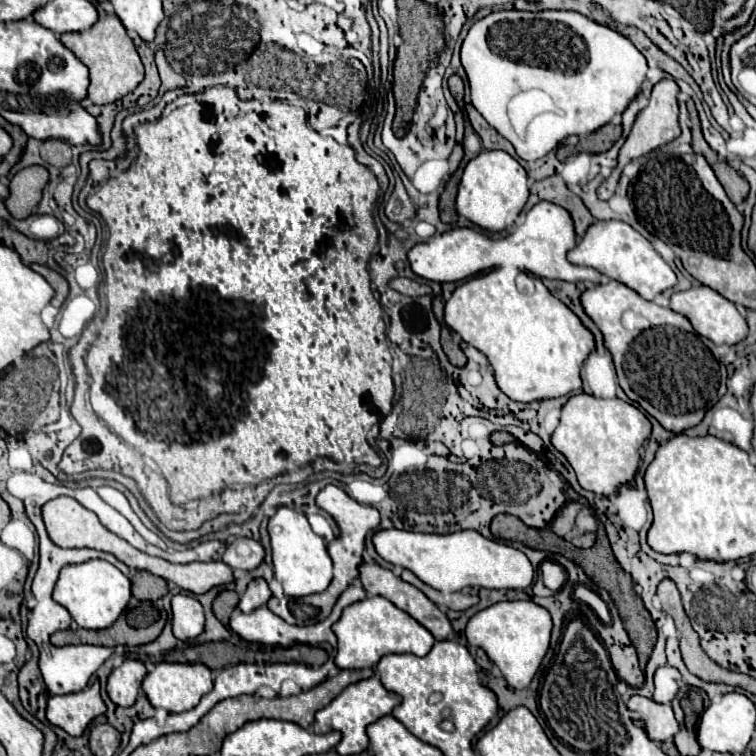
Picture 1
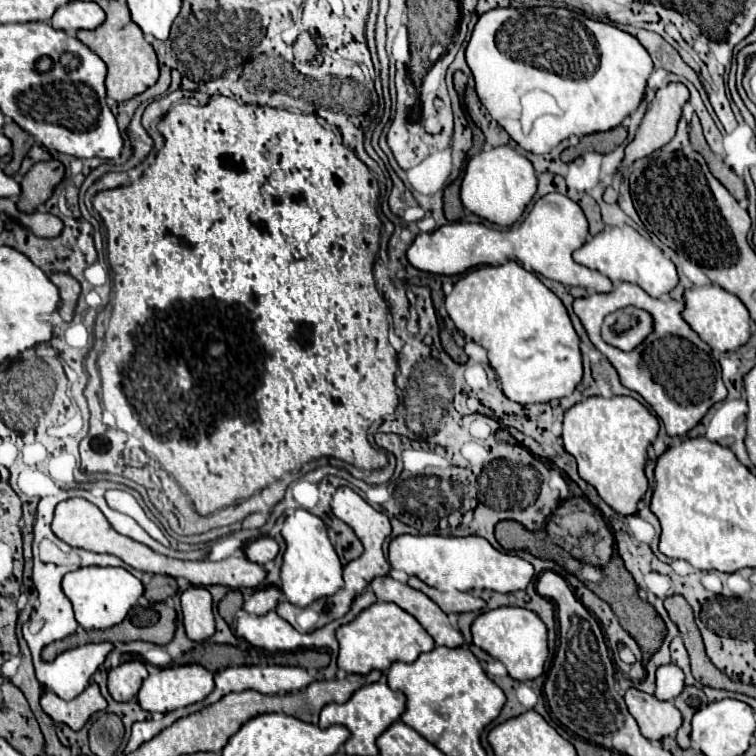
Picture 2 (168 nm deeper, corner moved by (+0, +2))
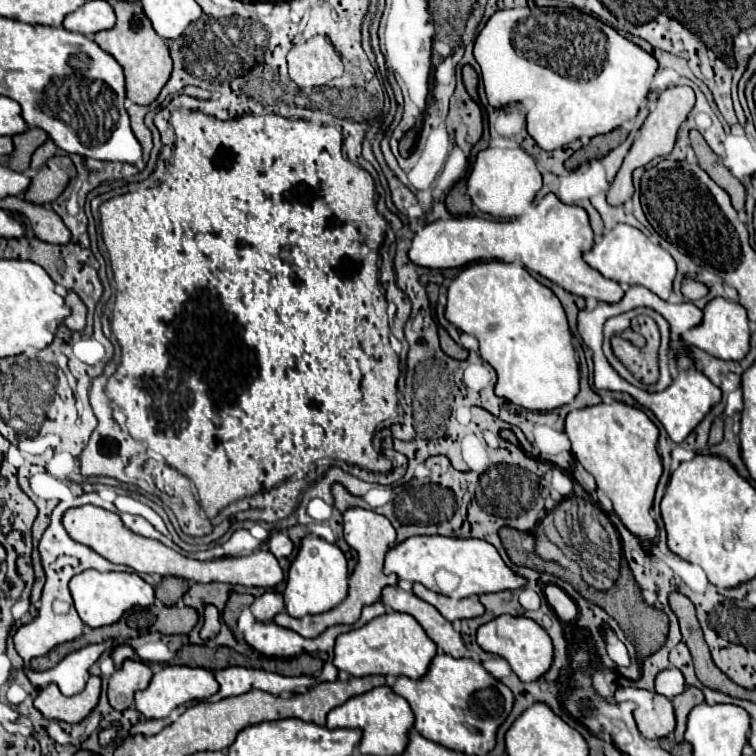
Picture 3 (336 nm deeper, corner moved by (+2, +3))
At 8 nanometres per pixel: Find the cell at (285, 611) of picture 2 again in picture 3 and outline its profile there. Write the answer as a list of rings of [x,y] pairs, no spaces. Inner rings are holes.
[[[347,508],[343,512],[343,522],[345,522],[345,540],[359,554],[357,566],[355,566],[353,574],[349,576],[349,596],[341,604],[337,604],[337,608],[331,608],[329,612],[321,612],[317,616],[303,616],[301,620],[289,616],[287,612],[279,612],[275,616],[275,622],[279,626],[295,630],[297,634],[301,634],[305,638],[315,638],[329,626],[357,622],[359,616],[361,616],[361,608],[367,606],[367,604],[373,604],[373,602],[377,602],[381,598],[381,588],[383,586],[397,584],[397,576],[383,574],[385,552],[395,542],[395,528],[391,526],[391,522],[385,516],[381,516],[381,514],[373,512],[373,510],[365,510],[365,508]]]

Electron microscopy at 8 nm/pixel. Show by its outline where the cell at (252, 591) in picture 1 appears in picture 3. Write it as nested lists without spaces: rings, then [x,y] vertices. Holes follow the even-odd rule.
[[[269,590],[265,592],[263,596],[259,596],[253,604],[251,604],[251,612],[257,620],[261,622],[271,622],[275,614],[283,612],[285,610],[285,604],[283,604],[283,596],[275,590]]]

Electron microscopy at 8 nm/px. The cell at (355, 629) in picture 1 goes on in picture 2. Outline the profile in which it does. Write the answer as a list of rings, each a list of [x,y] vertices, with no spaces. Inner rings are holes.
[[[377,601],[375,605],[371,605],[371,609],[365,609],[355,621],[339,627],[337,641],[341,647],[337,657],[339,669],[359,675],[367,675],[373,669],[385,673],[395,661],[413,663],[421,653],[435,647],[433,637],[421,627],[421,623],[413,615],[409,615],[395,603],[383,601]]]

